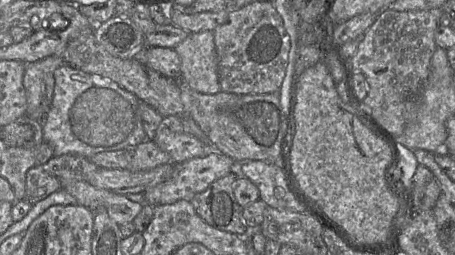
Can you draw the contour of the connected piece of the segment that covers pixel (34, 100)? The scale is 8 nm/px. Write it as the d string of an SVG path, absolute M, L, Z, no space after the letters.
M49 56L42 60L25 63L23 86L27 99L25 115L32 116L42 104L45 94L45 75L54 71L65 62L60 56Z

